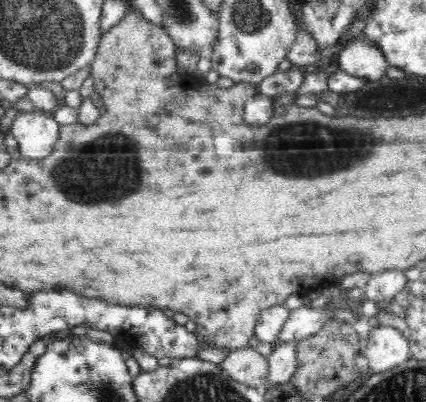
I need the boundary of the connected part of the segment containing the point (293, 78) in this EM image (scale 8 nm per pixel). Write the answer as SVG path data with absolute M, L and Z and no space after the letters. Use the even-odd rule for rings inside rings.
M291 65L288 69L277 70L277 73L265 77L257 86L258 92L273 99L282 93L295 94L301 87L305 76L302 68Z

